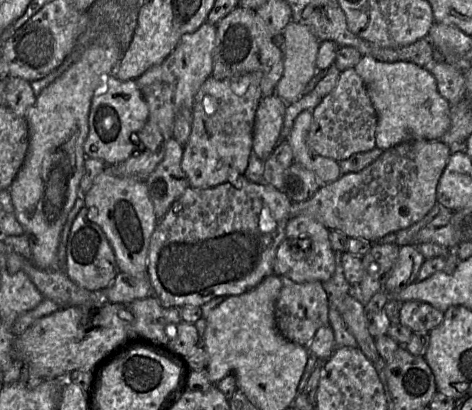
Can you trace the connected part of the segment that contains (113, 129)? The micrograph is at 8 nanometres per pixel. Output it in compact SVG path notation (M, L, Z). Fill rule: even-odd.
M109 75L98 87L89 112L89 133L84 142L86 157L117 165L139 151L138 133L145 127L149 116L148 104L136 80L122 81Z

